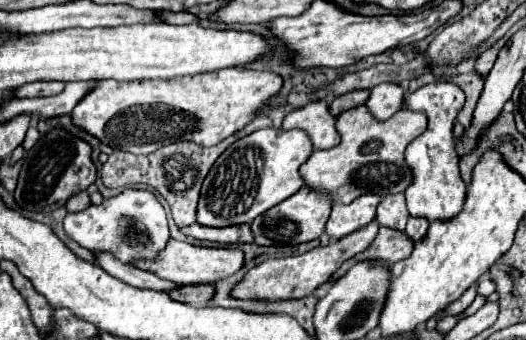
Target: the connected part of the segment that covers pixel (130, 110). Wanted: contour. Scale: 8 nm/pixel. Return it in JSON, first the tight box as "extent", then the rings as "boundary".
{"extent":[71,68,281,154],"boundary":[[[245,68],[169,80],[101,80],[73,108],[71,122],[103,144],[131,154],[151,154],[177,140],[213,146],[249,124],[257,110],[281,90],[281,84],[281,76],[273,72]]]}

